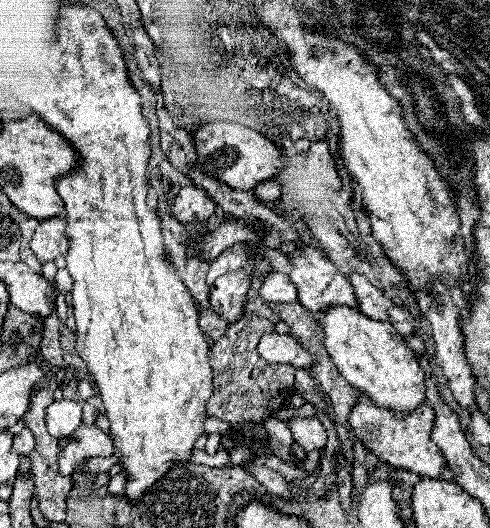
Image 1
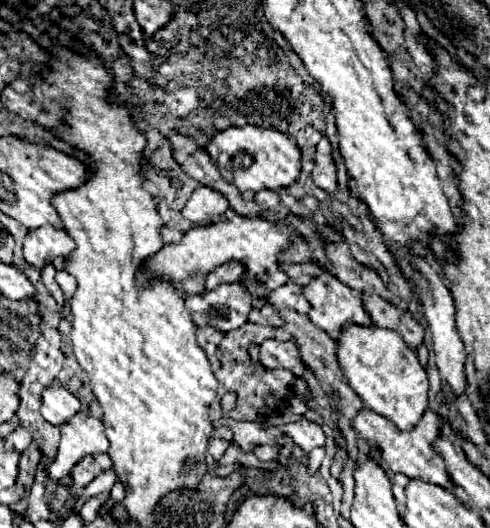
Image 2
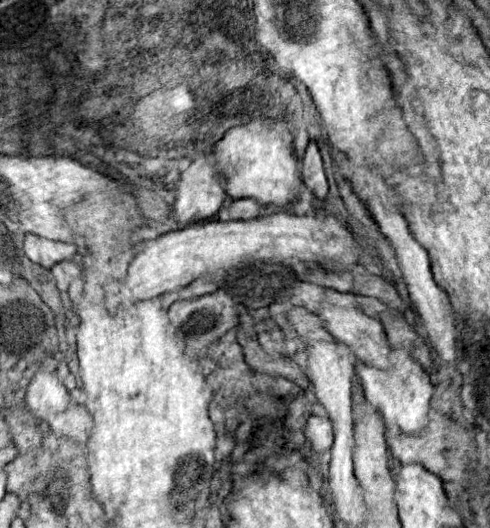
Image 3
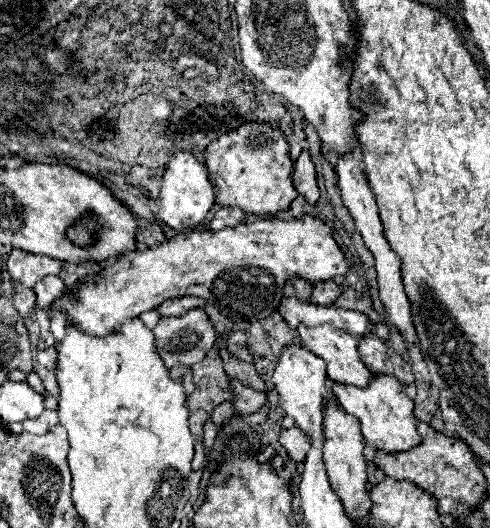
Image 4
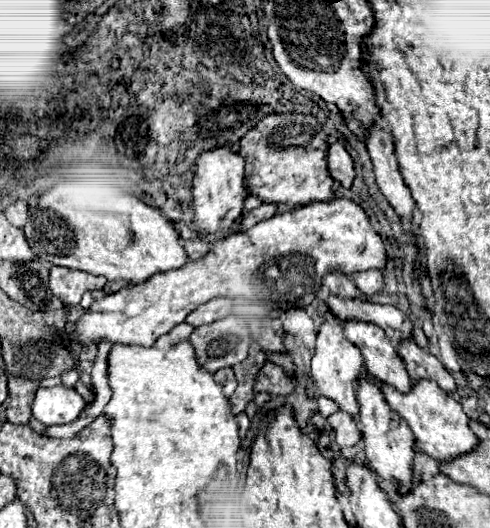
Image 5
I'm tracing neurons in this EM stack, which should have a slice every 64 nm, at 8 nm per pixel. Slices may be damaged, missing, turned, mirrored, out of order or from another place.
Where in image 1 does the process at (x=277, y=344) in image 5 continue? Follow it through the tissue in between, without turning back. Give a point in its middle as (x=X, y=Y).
(x=273, y=348)

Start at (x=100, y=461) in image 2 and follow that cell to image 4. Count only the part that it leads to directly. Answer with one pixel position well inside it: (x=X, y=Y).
(x=30, y=473)

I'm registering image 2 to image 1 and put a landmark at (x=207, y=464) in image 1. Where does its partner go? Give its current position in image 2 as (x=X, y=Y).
(x=211, y=471)

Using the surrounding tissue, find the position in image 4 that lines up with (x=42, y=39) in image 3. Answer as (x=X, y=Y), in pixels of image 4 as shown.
(x=40, y=34)

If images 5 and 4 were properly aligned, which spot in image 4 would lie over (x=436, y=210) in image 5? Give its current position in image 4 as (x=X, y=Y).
(x=401, y=219)

